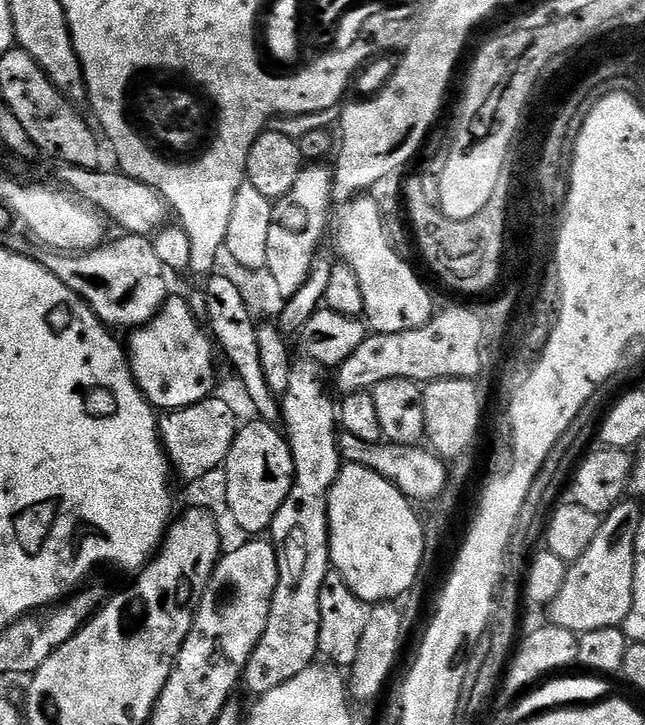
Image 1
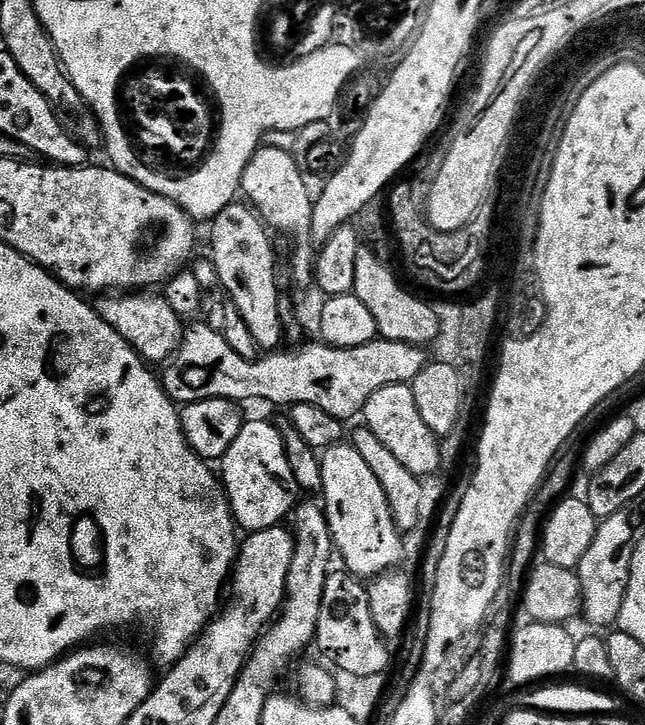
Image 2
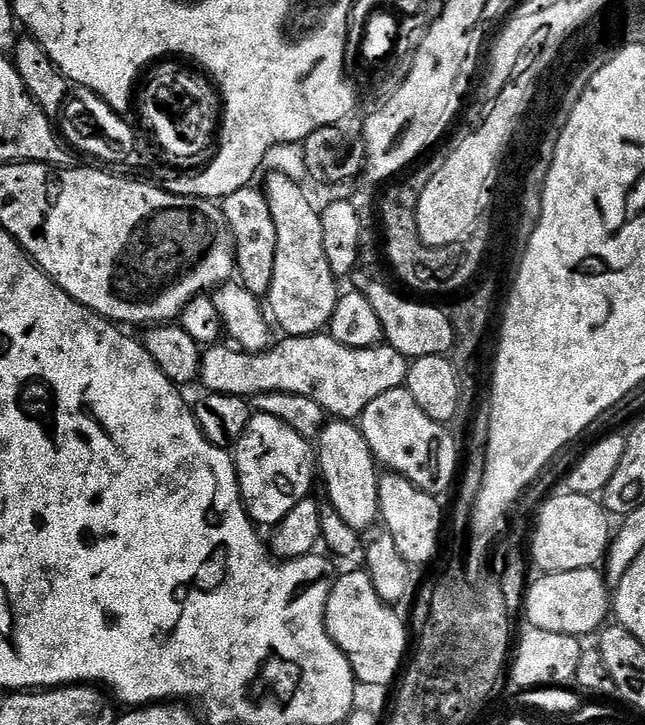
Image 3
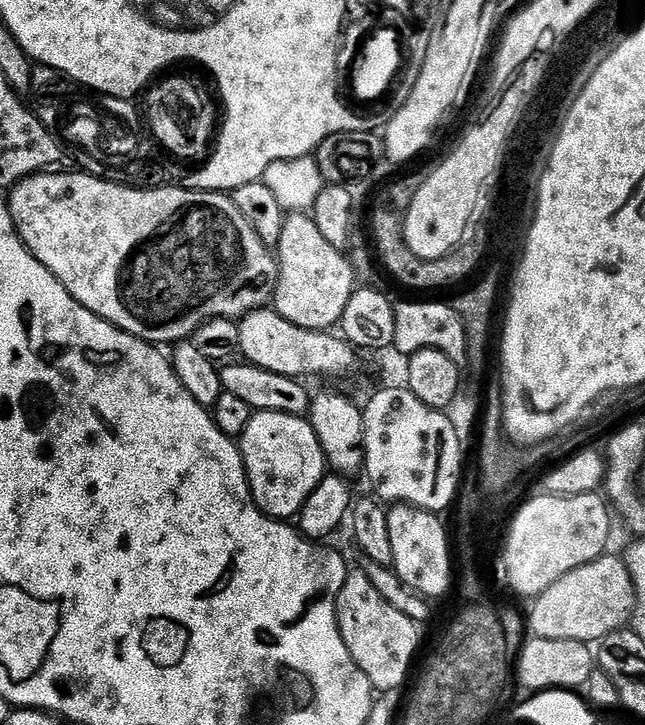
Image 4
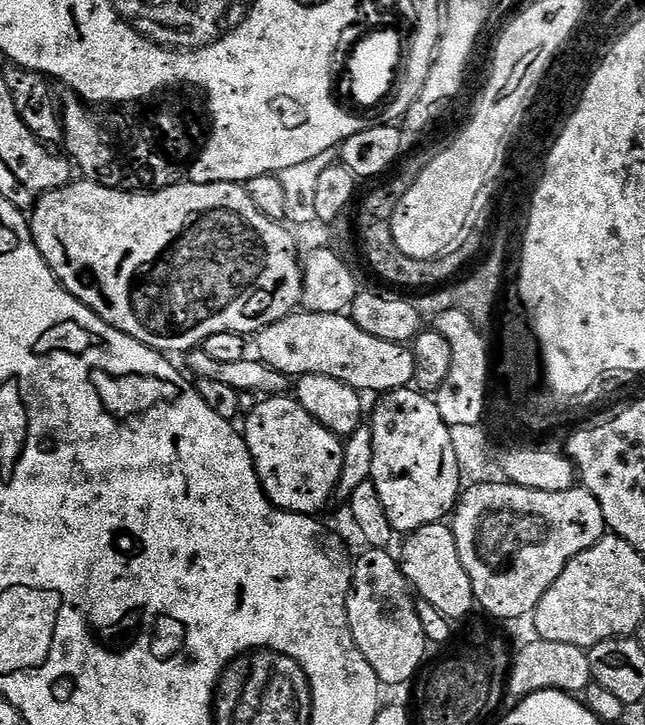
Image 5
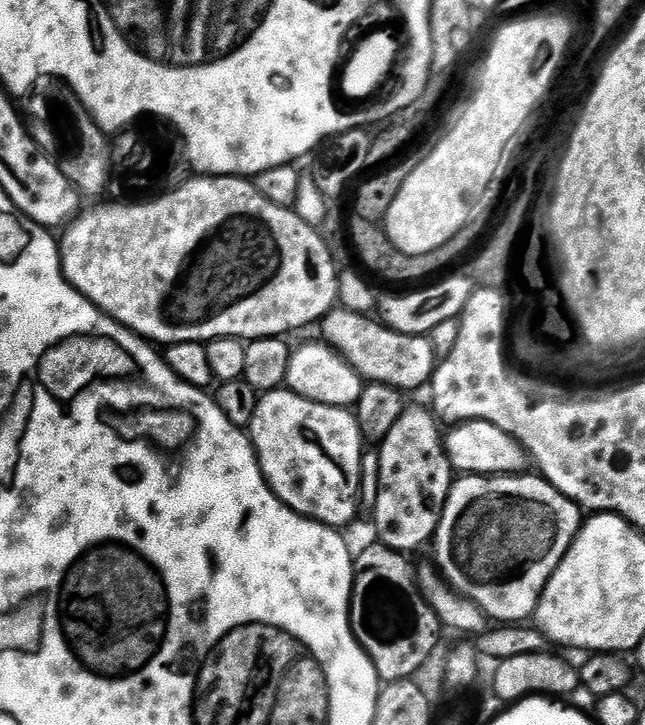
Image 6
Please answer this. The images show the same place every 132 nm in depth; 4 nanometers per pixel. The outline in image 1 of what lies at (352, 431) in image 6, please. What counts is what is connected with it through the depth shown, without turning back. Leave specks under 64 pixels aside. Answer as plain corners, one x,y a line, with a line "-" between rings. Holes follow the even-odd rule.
259,418
253,419
253,424
248,424
239,429
236,441
232,443
232,449
228,452
228,459
222,465
224,480
228,485
224,492
228,495
228,508
232,511
232,520
241,528
244,534
264,534
269,531
274,522
274,514
286,502
286,494
292,489
294,478
294,462
292,451
288,449
288,441
281,429
275,423
265,422

